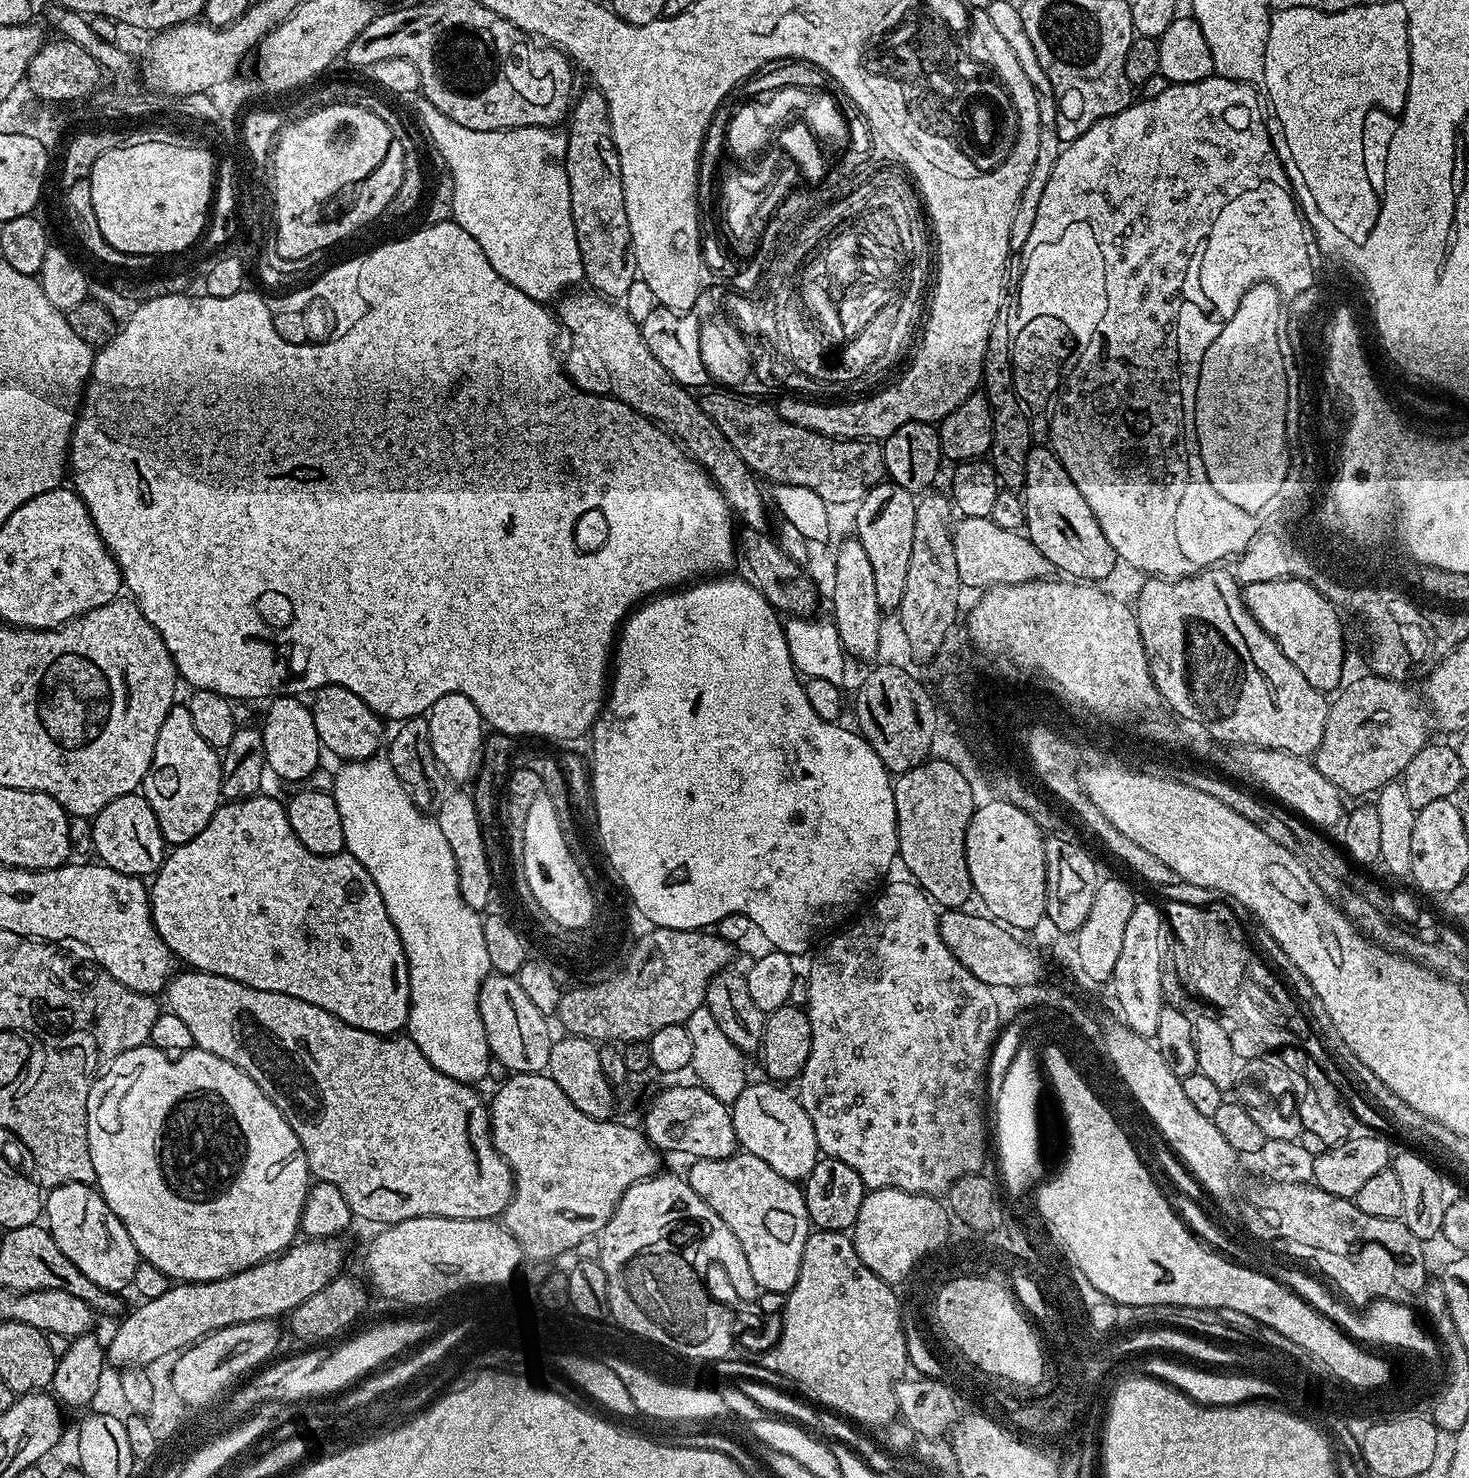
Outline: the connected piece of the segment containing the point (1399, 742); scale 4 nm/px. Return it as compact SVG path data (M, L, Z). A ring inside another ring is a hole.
M1364 674L1361 680L1347 684L1339 689L1340 697L1336 701L1331 701L1326 718L1326 730L1322 730L1322 742L1314 753L1314 763L1322 778L1326 778L1326 782L1334 782L1336 789L1345 797L1364 798L1367 797L1364 796L1367 792L1379 793L1380 789L1403 777L1410 758L1414 758L1414 754L1418 754L1418 750L1422 750L1424 745L1429 743L1430 716L1421 697L1419 700L1408 689L1407 683Z

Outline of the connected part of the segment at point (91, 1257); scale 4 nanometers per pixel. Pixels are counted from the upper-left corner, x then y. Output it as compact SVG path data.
M59 1184L57 1188L47 1193L43 1215L46 1220L48 1216L46 1227L48 1233L54 1238L54 1242L58 1242L58 1250L62 1250L62 1254L66 1254L66 1258L70 1258L70 1262L74 1262L74 1266L78 1266L78 1270L82 1270L82 1274L90 1278L90 1282L98 1282L98 1286L102 1286L107 1292L117 1294L123 1293L123 1288L127 1289L131 1285L134 1270L141 1262L140 1255L136 1252L130 1234L126 1234L126 1226L122 1226L118 1214L110 1210L102 1194L93 1185Z

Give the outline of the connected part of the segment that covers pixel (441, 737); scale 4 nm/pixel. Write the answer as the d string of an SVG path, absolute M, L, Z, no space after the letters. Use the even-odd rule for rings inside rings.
M442 694L442 698L438 698L438 702L428 708L426 719L430 730L430 746L445 777L452 782L471 781L480 771L480 762L484 759L486 725L480 717L478 706L474 706L474 702L466 698L466 694Z

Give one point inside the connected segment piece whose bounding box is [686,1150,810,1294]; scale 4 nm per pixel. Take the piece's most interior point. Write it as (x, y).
(767, 1213)

